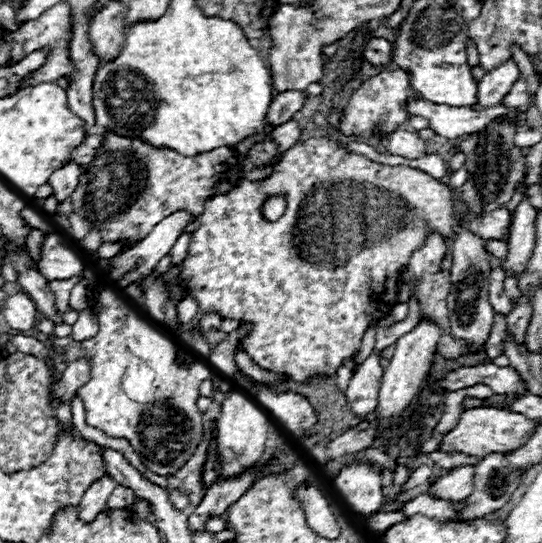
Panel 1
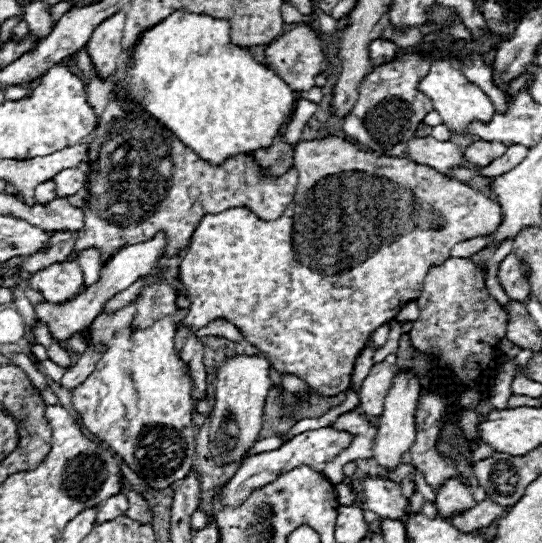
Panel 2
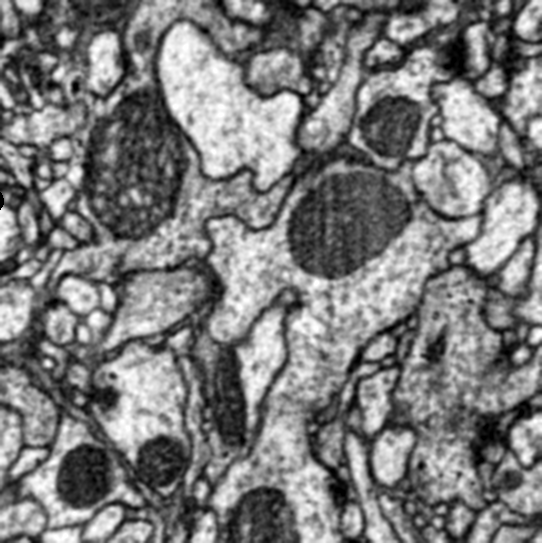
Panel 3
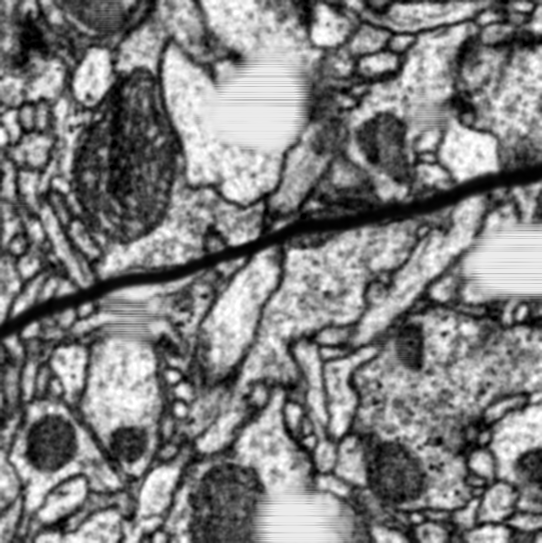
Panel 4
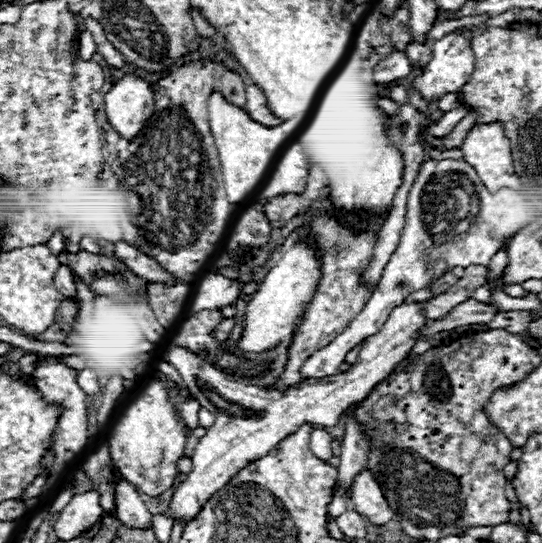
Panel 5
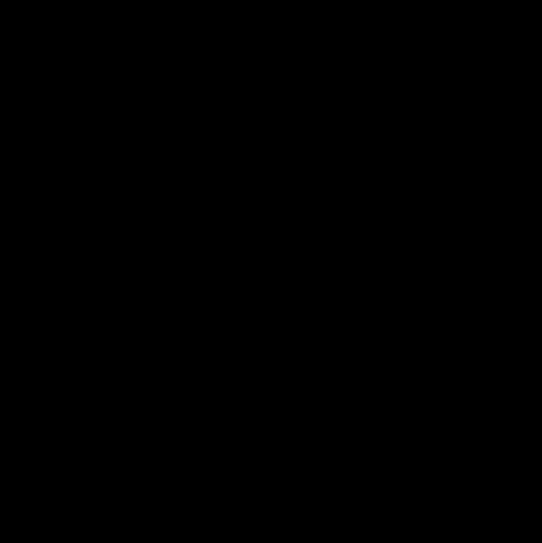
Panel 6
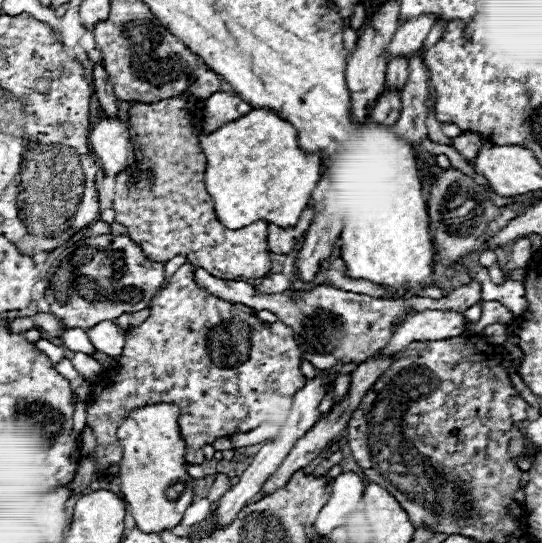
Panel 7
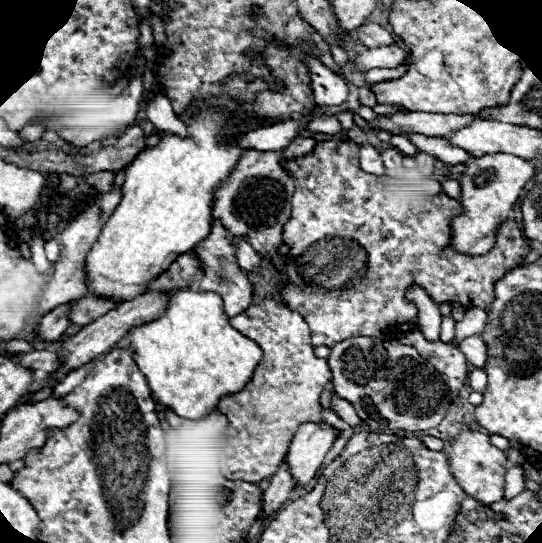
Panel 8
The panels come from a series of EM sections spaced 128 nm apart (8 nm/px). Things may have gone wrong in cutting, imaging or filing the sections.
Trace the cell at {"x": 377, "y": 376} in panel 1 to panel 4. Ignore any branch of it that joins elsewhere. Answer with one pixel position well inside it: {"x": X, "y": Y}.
{"x": 342, "y": 400}

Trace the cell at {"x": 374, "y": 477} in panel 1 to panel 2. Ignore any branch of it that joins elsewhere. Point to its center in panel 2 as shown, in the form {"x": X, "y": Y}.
{"x": 383, "y": 496}

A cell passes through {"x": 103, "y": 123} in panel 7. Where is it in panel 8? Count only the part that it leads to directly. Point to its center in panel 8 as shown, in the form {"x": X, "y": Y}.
{"x": 310, "y": 444}

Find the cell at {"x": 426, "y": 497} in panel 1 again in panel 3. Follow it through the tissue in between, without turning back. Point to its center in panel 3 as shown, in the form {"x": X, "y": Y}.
{"x": 489, "y": 520}

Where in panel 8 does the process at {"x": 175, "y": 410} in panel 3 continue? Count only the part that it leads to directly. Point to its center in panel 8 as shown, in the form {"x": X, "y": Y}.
{"x": 492, "y": 184}

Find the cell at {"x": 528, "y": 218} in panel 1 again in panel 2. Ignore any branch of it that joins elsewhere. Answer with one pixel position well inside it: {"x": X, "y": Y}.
{"x": 535, "y": 246}

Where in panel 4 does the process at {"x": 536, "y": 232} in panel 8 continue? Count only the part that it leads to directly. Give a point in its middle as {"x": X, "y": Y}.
{"x": 68, "y": 498}

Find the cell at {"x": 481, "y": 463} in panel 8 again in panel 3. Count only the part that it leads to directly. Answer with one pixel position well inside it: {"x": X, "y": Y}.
{"x": 9, "y": 311}

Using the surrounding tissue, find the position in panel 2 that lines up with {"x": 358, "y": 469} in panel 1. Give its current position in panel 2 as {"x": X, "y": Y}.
{"x": 374, "y": 453}

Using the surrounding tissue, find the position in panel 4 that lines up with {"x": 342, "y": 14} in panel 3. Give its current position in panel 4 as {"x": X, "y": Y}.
{"x": 334, "y": 16}

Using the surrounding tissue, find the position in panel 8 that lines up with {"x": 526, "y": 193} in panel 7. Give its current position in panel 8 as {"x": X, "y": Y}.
{"x": 17, "y": 170}

